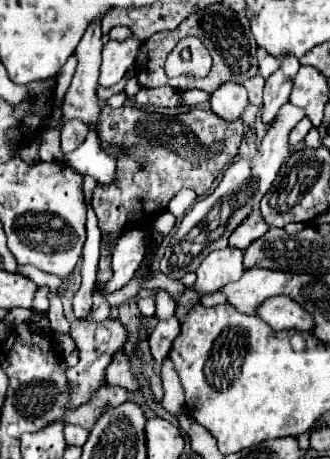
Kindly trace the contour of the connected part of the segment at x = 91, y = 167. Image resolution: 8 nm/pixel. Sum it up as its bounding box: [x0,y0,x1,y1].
[63,125,116,183]

